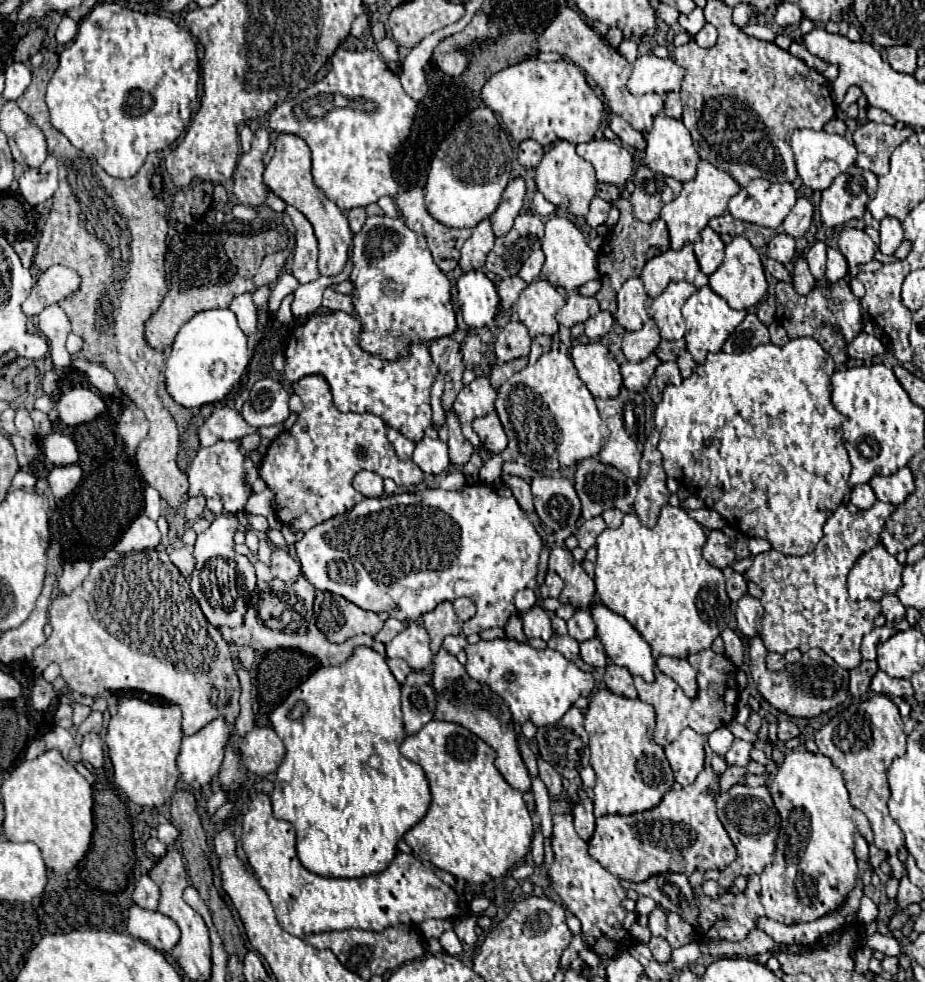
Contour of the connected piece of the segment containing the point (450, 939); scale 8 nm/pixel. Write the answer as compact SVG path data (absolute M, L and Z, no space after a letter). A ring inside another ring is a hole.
M453 929L445 931L445 933L439 937L439 941L441 941L443 949L445 949L449 955L459 955L459 953L463 951L463 947L461 947L461 941L459 941L459 937L455 935L455 931L453 931Z

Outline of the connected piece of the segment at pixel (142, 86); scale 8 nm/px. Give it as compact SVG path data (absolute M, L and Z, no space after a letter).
M99 3L91 9L91 13L87 17L81 19L79 23L79 31L77 37L61 51L61 59L59 59L59 67L53 73L49 85L47 85L47 105L51 111L51 123L55 129L59 129L77 149L81 149L87 157L97 159L97 163L111 175L111 177L133 177L145 157L149 153L157 153L167 149L169 145L175 143L175 139L185 131L185 127L191 121L193 109L199 105L197 99L197 81L199 81L199 59L197 59L197 45L193 43L193 37L189 31L181 29L177 23L173 23L167 17L161 15L145 15L145 13L135 13L131 9L125 9L117 3Z

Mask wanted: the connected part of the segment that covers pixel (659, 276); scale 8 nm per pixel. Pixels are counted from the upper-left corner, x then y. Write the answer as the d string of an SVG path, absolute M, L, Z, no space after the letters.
M687 243L681 251L665 251L659 257L647 261L641 273L641 281L649 297L659 297L671 281L687 281L697 289L707 285L709 277L701 273L697 265L697 257L693 253L693 245Z

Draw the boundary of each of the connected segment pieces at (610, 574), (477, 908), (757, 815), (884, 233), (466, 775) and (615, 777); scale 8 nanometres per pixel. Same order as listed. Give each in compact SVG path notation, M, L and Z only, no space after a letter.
M665 505L659 513L659 521L653 529L639 523L639 517L629 513L623 517L619 529L605 529L597 537L599 557L595 561L595 591L601 605L613 613L625 617L639 635L651 645L653 657L677 657L687 659L691 653L709 649L713 639L729 627L729 597L725 593L725 581L719 567L709 565L701 549L707 537L703 527L691 519L681 507Z
M476 897L469 904L469 908L472 911L473 915L478 917L489 907L491 903L493 903L492 898Z
M733 785L727 793L721 793L717 799L717 815L719 821L723 823L725 831L729 833L735 849L737 849L737 857L733 863L729 863L717 883L727 889L733 885L735 877L739 875L753 875L753 873L761 873L767 865L773 863L773 851L775 851L775 839L779 833L779 813L773 805L771 793L765 785L761 787L745 787L745 785Z
M885 217L881 221L881 243L879 243L879 251L883 255L895 255L897 247L901 245L901 241L905 239L903 237L903 227L901 223L895 219L895 217Z
M433 719L419 733L405 737L401 745L401 755L423 767L433 795L427 815L403 837L403 841L413 849L415 857L433 863L435 867L455 875L457 879L463 879L473 885L485 885L493 879L505 877L507 871L527 855L535 833L533 819L527 811L523 793L513 789L503 779L503 775L493 763L495 751L485 741L481 741L477 735L457 723Z
M609 689L597 691L589 703L585 713L585 729L589 733L589 749L591 749L591 767L595 769L597 783L593 787L593 803L595 817L601 815L631 815L655 809L661 803L661 797L673 789L673 771L663 749L653 741L655 729L655 711L651 705L639 699L627 699L611 693Z

